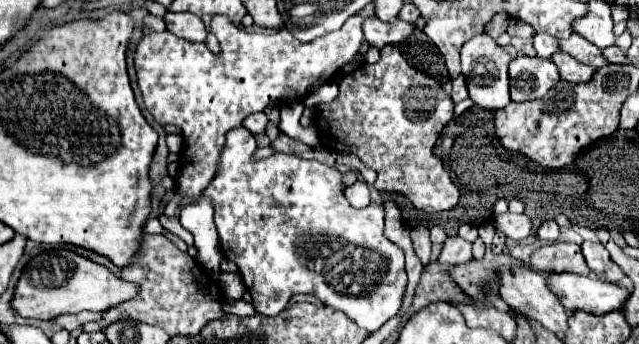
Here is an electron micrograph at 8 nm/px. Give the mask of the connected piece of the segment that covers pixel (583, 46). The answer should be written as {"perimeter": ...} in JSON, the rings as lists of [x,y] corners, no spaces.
{"perimeter":[[[572,33],[568,39],[560,39],[558,45],[560,45],[560,51],[570,53],[574,59],[578,59],[580,63],[588,63],[588,65],[592,65],[594,69],[604,67],[604,65],[608,63],[608,61],[604,59],[602,51],[596,49],[588,39],[584,39],[584,37],[580,37],[580,35],[574,35],[574,33]]]}

